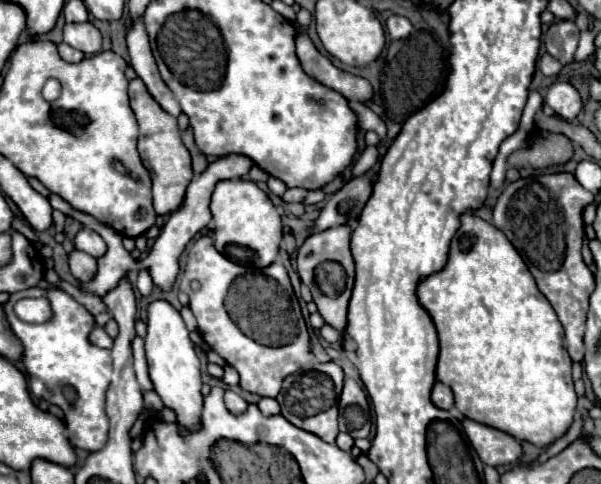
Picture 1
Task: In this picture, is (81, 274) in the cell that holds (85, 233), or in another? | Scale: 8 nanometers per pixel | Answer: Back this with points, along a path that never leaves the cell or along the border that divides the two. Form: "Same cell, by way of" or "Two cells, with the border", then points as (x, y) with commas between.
Two cells, with the border (72, 249), (87, 252), (90, 256), (94, 256), (94, 258), (97, 259)

